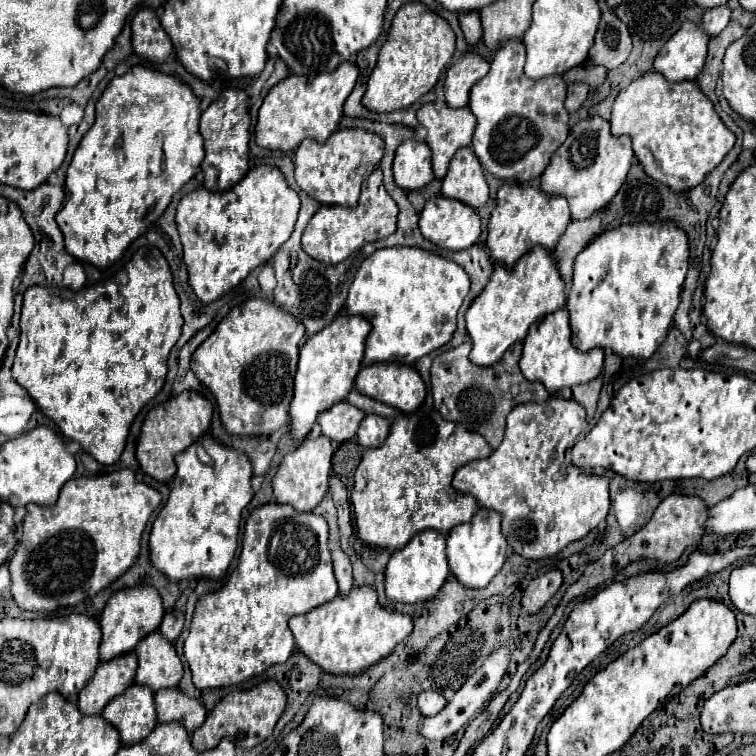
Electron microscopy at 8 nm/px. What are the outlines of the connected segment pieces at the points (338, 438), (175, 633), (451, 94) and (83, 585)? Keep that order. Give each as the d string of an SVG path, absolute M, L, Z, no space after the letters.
M338 402L330 410L322 412L322 416L318 416L316 424L322 430L322 436L340 444L340 442L350 440L356 434L364 416L366 414L358 408L354 408L352 404Z
M170 610L164 614L164 620L160 624L160 632L162 632L162 636L166 636L166 640L174 642L180 636L182 626L184 626L184 612Z
M474 50L466 52L460 60L456 60L446 72L446 84L444 84L446 104L452 108L468 106L470 88L478 80L482 80L488 74L488 70L490 70L488 60L484 60Z
M124 468L124 470L116 470L116 472L110 472L110 474L100 474L100 476L82 476L82 478L72 478L68 480L62 490L60 490L60 498L56 500L54 506L40 506L40 504L28 504L26 510L26 518L24 518L24 524L22 524L22 546L24 550L16 550L12 560L8 562L8 568L10 568L10 580L12 580L12 598L14 602L22 608L22 610L56 610L60 606L74 606L74 604L80 604L88 598L94 598L100 590L104 590L106 586L110 586L116 578L120 578L130 566L134 566L138 554L140 554L140 540L142 540L142 532L148 524L148 518L152 516L152 512L160 506L160 492L150 488L148 484L136 480L134 472Z

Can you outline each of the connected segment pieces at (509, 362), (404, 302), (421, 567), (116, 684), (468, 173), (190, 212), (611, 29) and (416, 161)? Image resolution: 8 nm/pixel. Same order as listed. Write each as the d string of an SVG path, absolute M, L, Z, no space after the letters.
M468 342L440 354L430 368L434 408L442 414L442 418L454 420L456 424L470 428L472 432L486 436L488 444L496 450L504 438L506 414L516 404L544 402L546 398L550 398L548 390L540 382L528 382L522 376L518 368L520 352L522 352L522 342L516 342L506 350L504 358L492 366L472 364L468 360Z
M382 248L368 256L350 286L348 292L348 314L360 314L372 324L372 332L366 342L366 354L362 364L370 362L400 362L406 366L416 364L422 356L442 348L450 342L456 330L456 312L470 290L470 278L464 268L458 268L452 260L420 248Z
M418 532L406 548L396 550L386 566L386 598L392 602L424 602L438 594L448 578L446 562L446 536L442 532Z
M128 652L128 654L122 654L122 656L116 656L108 662L100 662L92 680L80 690L78 694L78 708L80 712L86 712L86 714L100 714L102 708L118 694L122 694L132 682L134 682L134 674L136 674L136 654L134 652Z
M460 148L448 166L442 180L442 196L460 200L472 208L482 208L488 202L488 184L482 166L470 148Z
M254 166L226 192L198 188L182 196L176 210L176 226L184 246L188 280L200 302L214 302L238 286L254 268L266 264L290 238L300 210L298 194L288 188L276 166Z
M602 8L600 28L596 32L594 46L588 54L588 62L594 66L606 66L608 70L618 68L630 54L632 40L626 24L622 24L610 8Z
M418 140L402 142L396 150L392 170L394 170L394 182L402 190L424 188L428 182L434 180L428 144Z

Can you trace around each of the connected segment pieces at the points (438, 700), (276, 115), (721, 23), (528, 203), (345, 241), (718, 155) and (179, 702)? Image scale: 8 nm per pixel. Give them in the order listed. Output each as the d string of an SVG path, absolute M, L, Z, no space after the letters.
M422 692L418 696L418 708L422 716L434 716L446 708L446 698L440 692Z
M346 62L340 64L334 72L318 74L312 80L308 76L290 74L288 78L278 82L268 92L258 110L258 124L254 130L258 146L268 150L292 152L306 138L312 138L320 144L326 142L338 128L338 122L342 118L342 106L350 96L350 92L354 90L356 80L358 80L358 68L352 62Z
M718 6L718 8L706 10L704 18L702 18L702 30L708 36L718 36L718 32L722 32L728 26L730 14L732 14L732 10L728 6Z
M502 186L498 190L496 208L492 210L488 222L488 238L486 246L494 260L504 262L508 268L528 252L532 246L542 246L552 250L560 236L564 234L566 226L570 224L572 216L568 210L568 202L562 196L548 196L538 188L532 186Z
M376 168L366 184L362 186L360 200L354 208L342 208L342 206L320 206L320 210L312 216L308 222L304 236L302 236L302 250L324 264L338 264L346 260L350 254L358 252L364 244L382 240L390 236L396 230L398 220L398 206L386 192L382 184L382 170Z
M654 70L620 90L612 106L610 126L614 136L632 136L634 156L644 172L676 192L704 182L736 142L734 134L722 124L712 102L706 100L694 80L672 84Z
M162 688L154 696L158 722L180 722L188 732L194 732L206 720L202 702L188 698L178 688Z

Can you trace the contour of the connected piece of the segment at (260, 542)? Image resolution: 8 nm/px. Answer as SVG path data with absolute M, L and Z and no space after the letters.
M276 502L252 510L244 528L238 568L230 574L224 588L204 594L194 610L190 634L184 642L184 656L188 660L194 686L200 690L234 686L252 678L254 674L264 672L272 664L286 662L294 648L292 634L288 632L288 618L294 614L306 614L336 596L338 584L328 552L326 520L312 512L296 512L292 506L282 506Z

